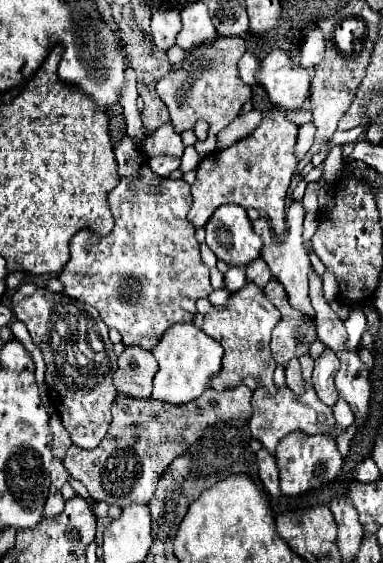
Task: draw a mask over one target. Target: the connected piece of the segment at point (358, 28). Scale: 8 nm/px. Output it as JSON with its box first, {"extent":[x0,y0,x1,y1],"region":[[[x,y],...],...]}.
{"extent":[334,17,364,55],"region":[[[348,17],[334,31],[334,43],[342,55],[354,53],[354,43],[364,35],[364,21],[360,17]]]}

